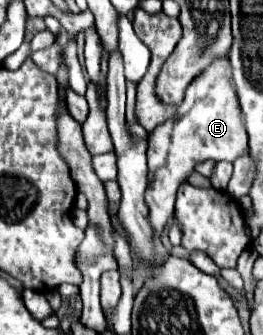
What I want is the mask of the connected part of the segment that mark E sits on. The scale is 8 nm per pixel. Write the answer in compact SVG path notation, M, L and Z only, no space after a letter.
M217 59L209 69L205 69L185 93L185 99L177 111L177 115L163 125L155 127L149 135L149 175L147 175L147 191L145 203L149 207L149 225L153 229L153 237L157 239L167 221L173 217L175 193L181 181L193 171L195 163L205 159L229 161L243 157L247 153L247 133L237 101L235 87L231 83L231 71L227 59Z

